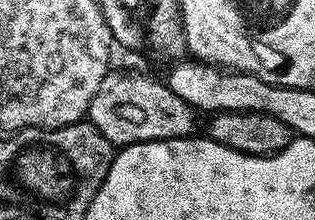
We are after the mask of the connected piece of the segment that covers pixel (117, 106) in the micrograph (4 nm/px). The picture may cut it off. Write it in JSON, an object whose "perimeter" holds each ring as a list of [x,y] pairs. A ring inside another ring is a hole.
{"perimeter":[[[116,68],[111,69],[98,86],[98,91],[88,105],[87,117],[117,147],[191,137],[195,133],[198,118],[193,107],[186,104],[167,83]]]}

